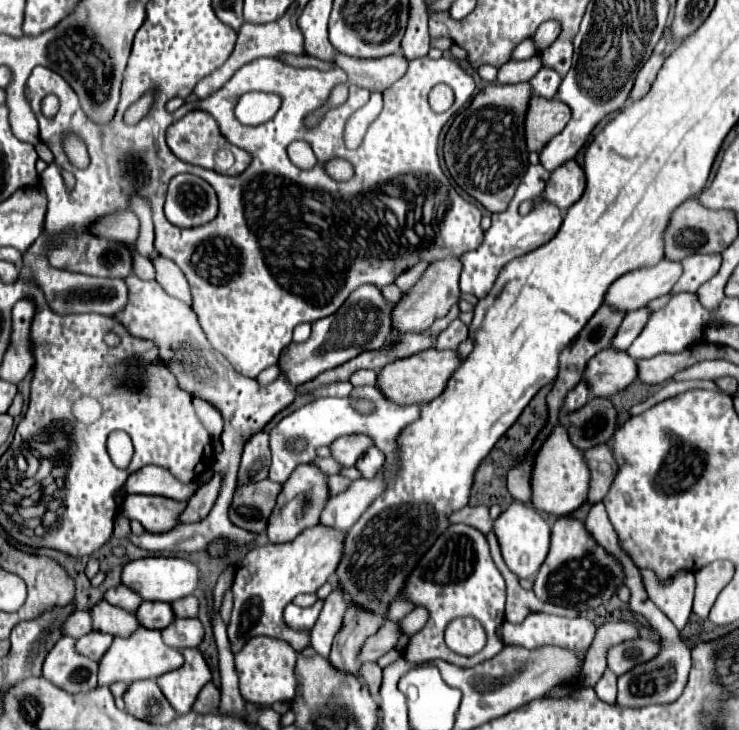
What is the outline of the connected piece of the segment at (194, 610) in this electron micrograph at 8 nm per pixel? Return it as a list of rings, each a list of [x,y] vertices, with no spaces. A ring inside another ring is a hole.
[[[185,596],[171,604],[177,618],[197,618],[199,614],[199,600],[195,596]]]

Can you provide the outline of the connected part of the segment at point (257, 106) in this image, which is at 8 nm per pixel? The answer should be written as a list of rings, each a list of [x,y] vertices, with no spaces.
[[[247,92],[239,98],[235,106],[235,118],[245,126],[265,124],[279,110],[281,100],[275,94],[265,92]]]

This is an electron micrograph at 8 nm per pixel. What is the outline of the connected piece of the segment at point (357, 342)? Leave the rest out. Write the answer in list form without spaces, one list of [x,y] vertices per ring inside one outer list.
[[[371,284],[359,286],[335,314],[313,322],[313,332],[307,342],[291,344],[289,348],[283,350],[279,358],[281,372],[289,376],[293,386],[303,386],[311,382],[317,374],[341,366],[343,362],[355,358],[361,352],[383,348],[393,330],[391,312],[393,306],[387,304],[387,300],[383,298],[381,290],[377,290],[377,286]]]

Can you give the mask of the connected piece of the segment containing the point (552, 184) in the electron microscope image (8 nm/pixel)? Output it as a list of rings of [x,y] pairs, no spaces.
[[[569,160],[551,172],[551,178],[547,180],[547,186],[543,190],[543,200],[567,212],[567,208],[581,198],[583,190],[585,174],[575,160]]]

